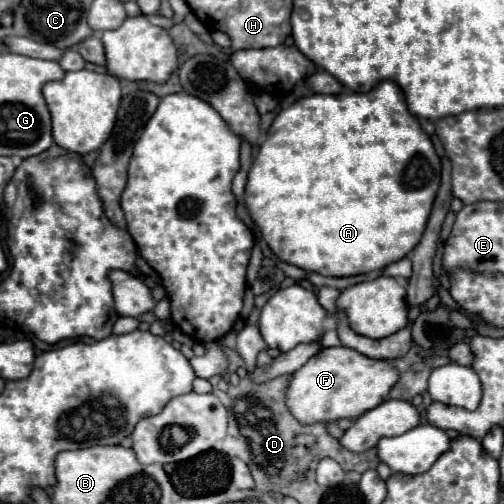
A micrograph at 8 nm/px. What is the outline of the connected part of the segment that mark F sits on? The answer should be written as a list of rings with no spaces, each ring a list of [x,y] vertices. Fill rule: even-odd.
[[[347,346],[323,348],[319,354],[309,358],[305,366],[291,374],[291,380],[285,388],[285,406],[301,424],[359,418],[367,410],[379,406],[397,380],[399,372],[389,360],[365,358]]]

